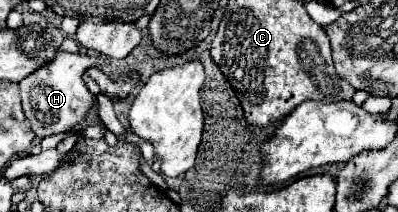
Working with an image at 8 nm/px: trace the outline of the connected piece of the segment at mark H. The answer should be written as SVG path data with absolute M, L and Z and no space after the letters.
M57 51L53 63L47 63L45 67L41 67L41 71L35 71L33 75L29 75L29 79L23 79L19 83L23 113L31 121L31 129L39 139L53 133L67 133L81 121L85 121L91 107L97 103L97 97L85 87L83 73L91 65L105 65L105 63L109 63L109 58L103 54L87 57L81 53L73 55Z

